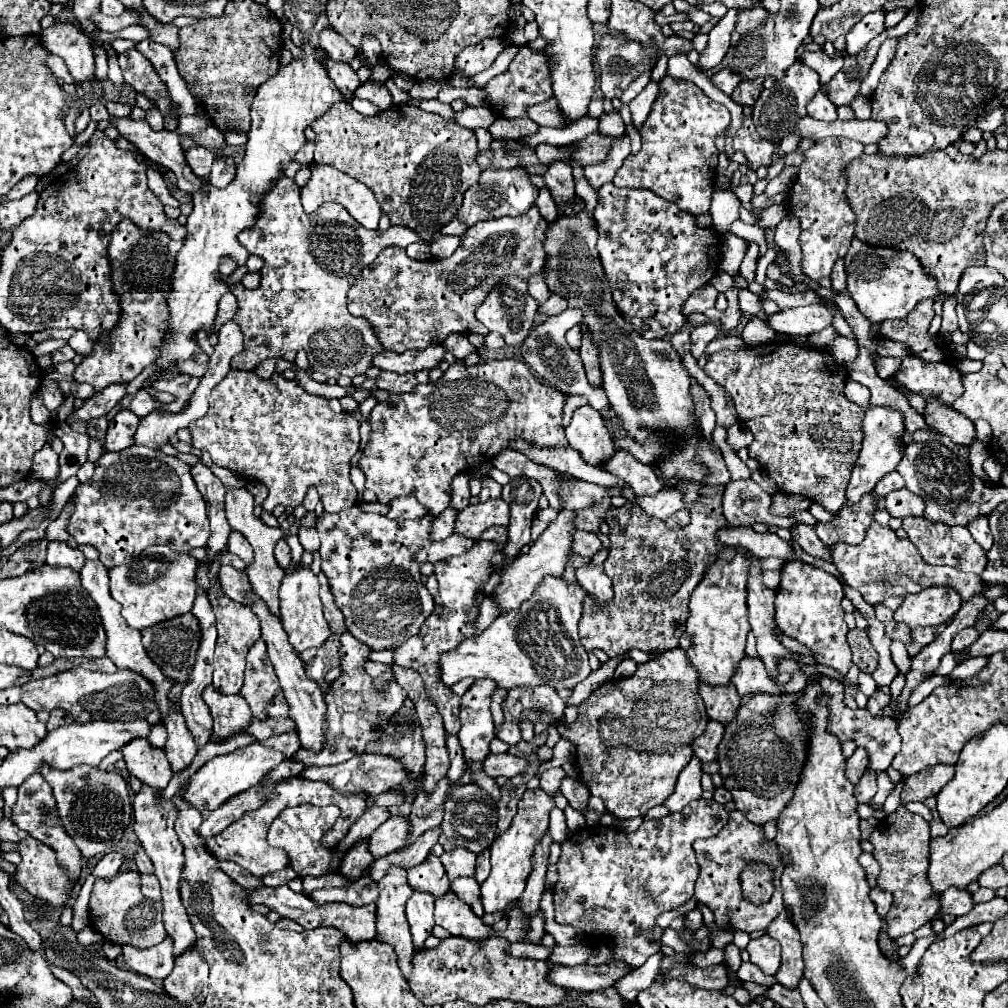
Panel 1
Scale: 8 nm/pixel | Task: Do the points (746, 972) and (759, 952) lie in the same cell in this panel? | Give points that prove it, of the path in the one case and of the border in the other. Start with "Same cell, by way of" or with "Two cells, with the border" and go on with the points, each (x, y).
Two cells, with the border (750, 962), (752, 962), (755, 966), (758, 966), (764, 973), (766, 973), (766, 975), (776, 976)

